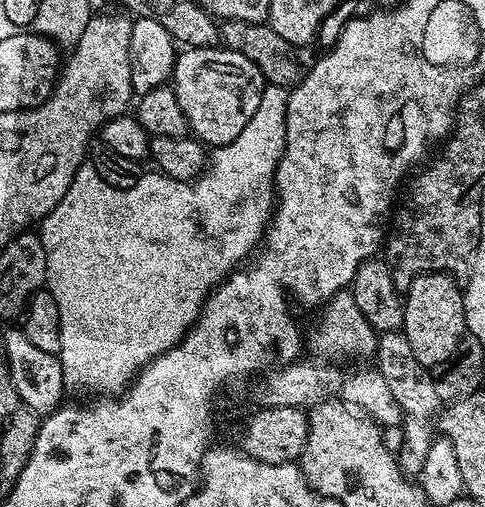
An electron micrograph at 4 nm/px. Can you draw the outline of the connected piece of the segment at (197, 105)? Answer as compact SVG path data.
M225 46L215 48L183 47L174 61L172 87L176 102L184 112L187 129L193 139L211 149L223 148L248 126L260 107L260 98L267 83L260 66L256 66L244 54Z

